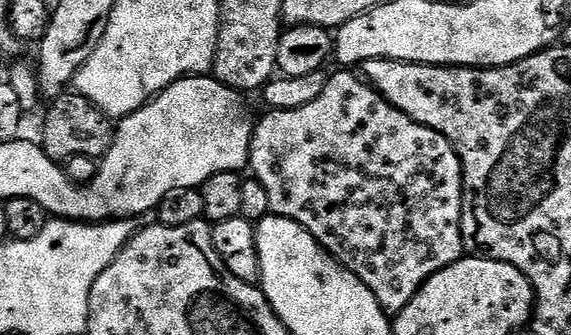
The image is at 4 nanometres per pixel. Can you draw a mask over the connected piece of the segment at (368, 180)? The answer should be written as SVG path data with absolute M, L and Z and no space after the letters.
M338 70L338 72L327 79L326 84L323 86L323 92L318 98L312 100L306 106L300 106L299 109L280 109L278 111L267 111L267 116L262 121L255 123L252 128L252 135L250 137L250 162L248 165L253 179L258 180L260 186L264 188L268 194L269 211L276 216L283 216L289 220L295 220L300 226L307 228L312 234L312 238L316 238L316 242L320 247L329 252L331 256L336 257L343 266L348 269L352 274L356 274L356 278L360 278L360 282L364 282L364 286L368 286L368 290L372 290L372 294L376 294L376 302L380 302L380 306L387 314L397 314L404 310L404 306L408 306L408 302L412 302L412 298L422 289L422 284L430 276L435 276L440 270L444 270L448 265L454 264L456 261L463 259L464 249L462 247L462 163L456 154L456 150L448 142L448 138L444 138L436 130L432 130L428 126L424 126L420 122L416 122L412 118L408 118L408 114L404 114L400 110L396 110L396 106L392 106L387 100L377 92L376 89L370 87L361 75L355 74L350 70Z

